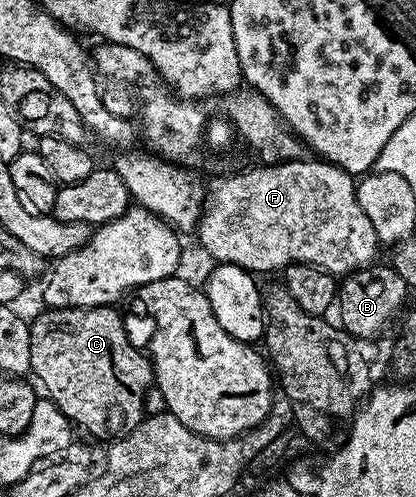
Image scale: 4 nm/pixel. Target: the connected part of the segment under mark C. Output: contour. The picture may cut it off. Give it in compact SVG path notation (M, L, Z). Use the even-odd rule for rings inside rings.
M106 306L103 308L49 308L41 312L37 317L32 317L29 333L31 334L31 372L32 375L37 375L36 383L43 389L45 387L44 395L52 400L53 404L66 418L69 423L81 428L85 432L90 432L93 437L101 442L112 442L122 436L126 436L131 430L135 430L137 425L141 423L143 417L146 415L145 409L145 395L148 394L149 388L154 387L155 381L153 379L153 366L150 357L144 351L141 352L135 345L129 341L129 332L125 329L125 324L121 321L121 316L117 313L118 309L113 306Z

